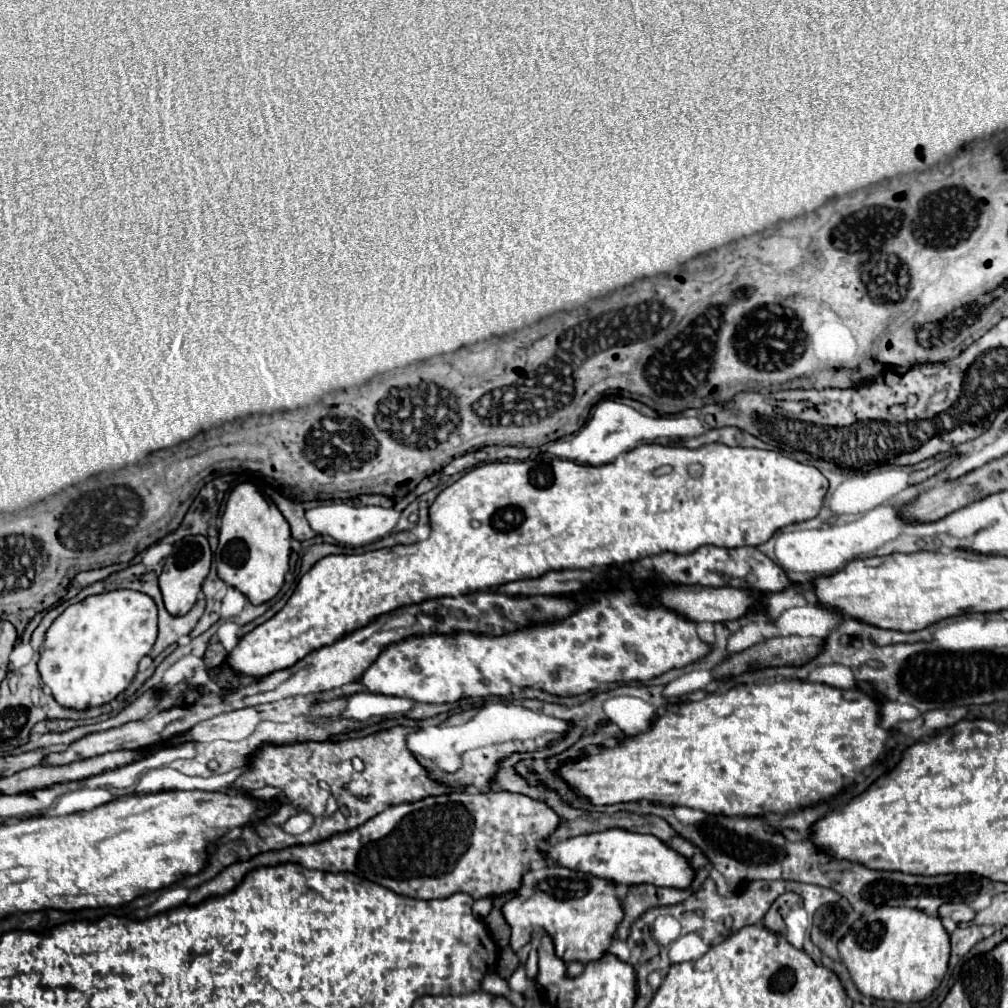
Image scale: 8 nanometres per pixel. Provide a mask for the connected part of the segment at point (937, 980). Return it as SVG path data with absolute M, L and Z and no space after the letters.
M883 906L883 910L863 914L851 926L839 940L839 956L863 996L907 1004L927 1000L941 986L949 968L951 944L937 916Z

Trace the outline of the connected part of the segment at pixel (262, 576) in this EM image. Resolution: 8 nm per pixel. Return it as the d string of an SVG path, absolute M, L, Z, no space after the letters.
M251 482L233 488L227 498L219 528L219 548L215 552L217 574L223 582L237 588L255 606L277 596L289 572L291 532L273 500L265 498Z

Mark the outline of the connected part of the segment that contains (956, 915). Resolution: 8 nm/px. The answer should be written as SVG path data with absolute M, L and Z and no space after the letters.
M943 904L939 908L939 918L951 918L957 924L969 922L969 920L973 920L973 916L975 916L975 912L967 904Z

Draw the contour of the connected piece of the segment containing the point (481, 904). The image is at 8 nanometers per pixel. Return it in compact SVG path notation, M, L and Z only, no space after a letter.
M492 897L475 900L475 904L473 904L473 914L475 914L477 918L485 918L485 916L489 914L489 910L492 909L492 906L493 906Z

